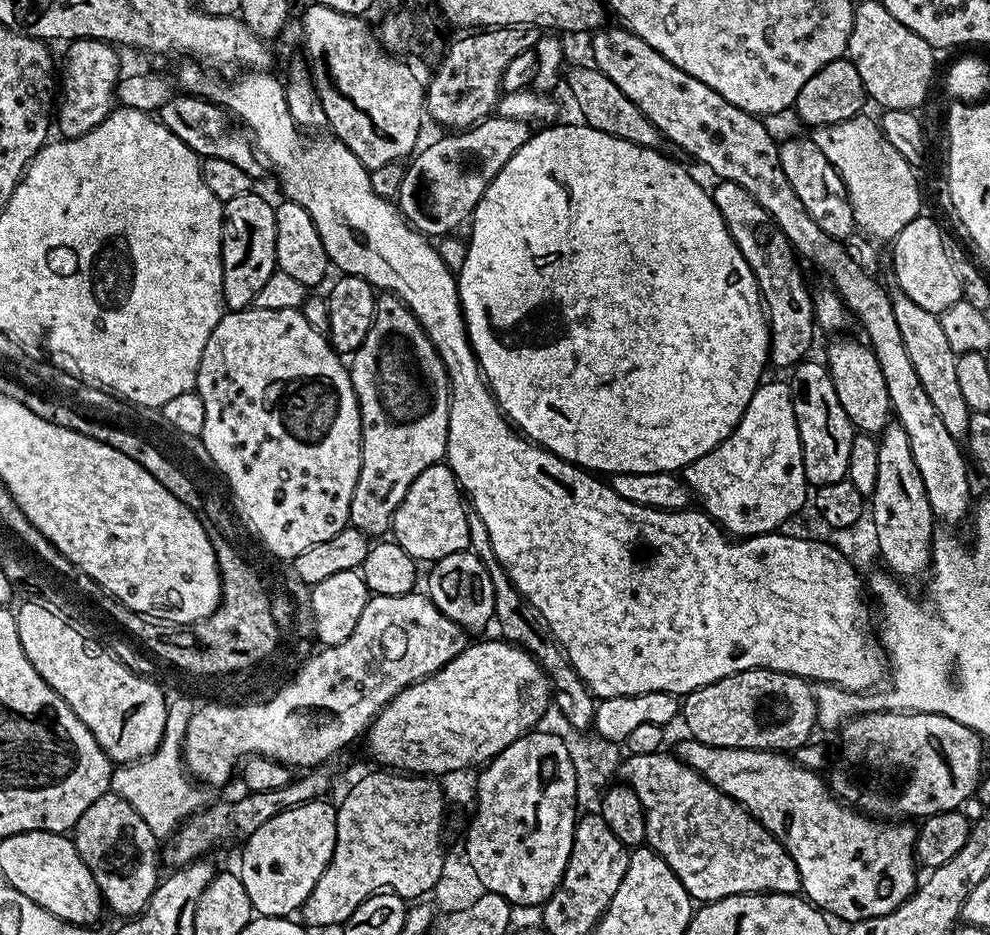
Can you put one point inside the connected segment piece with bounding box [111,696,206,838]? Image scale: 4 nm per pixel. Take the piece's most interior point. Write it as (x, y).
(159, 787)

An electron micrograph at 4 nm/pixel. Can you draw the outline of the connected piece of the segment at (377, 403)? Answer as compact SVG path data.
M391 294L377 295L370 334L366 334L359 350L351 353L350 371L362 422L362 470L358 470L358 486L354 486L348 518L351 527L365 532L370 538L380 538L391 529L394 514L402 498L406 498L406 490L410 490L414 478L445 459L448 450L448 375L442 358L434 350L416 315Z

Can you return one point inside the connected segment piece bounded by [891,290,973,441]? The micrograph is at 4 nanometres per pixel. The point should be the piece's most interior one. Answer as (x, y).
(934, 362)

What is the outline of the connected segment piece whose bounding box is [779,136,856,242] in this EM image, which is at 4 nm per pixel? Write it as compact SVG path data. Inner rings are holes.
M811 137L790 138L786 142L781 141L779 145L779 161L782 164L782 170L785 171L790 186L806 206L806 212L830 237L841 242L847 241L846 238L850 237L852 232L855 233L856 220L853 217L853 208L849 202L845 183L842 182L836 167L826 158L822 150L818 149Z

